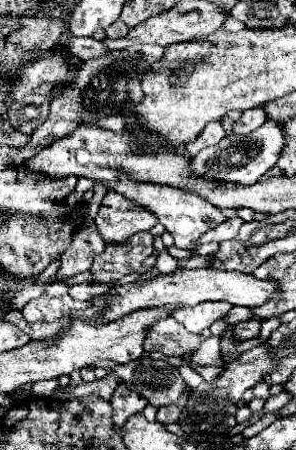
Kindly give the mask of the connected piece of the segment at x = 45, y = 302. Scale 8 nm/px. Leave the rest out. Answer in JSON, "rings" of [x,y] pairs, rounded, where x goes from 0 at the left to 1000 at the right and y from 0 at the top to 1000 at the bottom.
{"rings":[[[142,653],[122,667],[101,667],[74,684],[74,702],[95,716],[189,716],[209,702],[223,702],[243,689],[287,689],[304,680],[301,671],[243,664],[236,658],[176,662],[162,653]]]}

